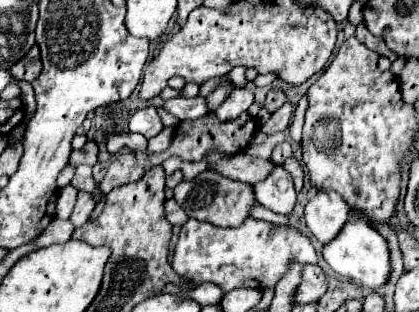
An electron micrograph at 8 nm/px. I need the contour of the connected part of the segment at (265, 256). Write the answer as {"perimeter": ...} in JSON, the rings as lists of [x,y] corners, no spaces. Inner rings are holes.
{"perimeter":[[[248,217],[234,229],[222,229],[206,221],[190,219],[182,225],[178,235],[172,267],[194,283],[212,281],[224,291],[230,291],[236,287],[274,287],[282,279],[282,273],[286,273],[294,263],[316,263],[316,251],[310,239],[300,229],[270,227],[268,223],[262,223],[262,219]]]}

